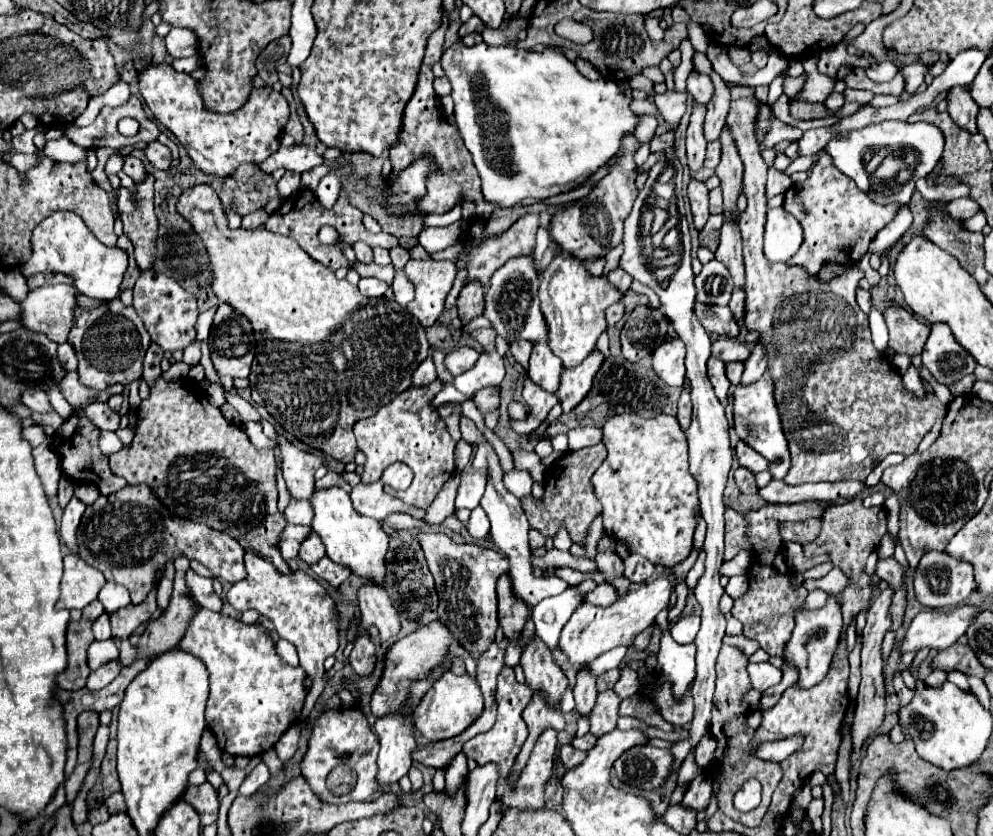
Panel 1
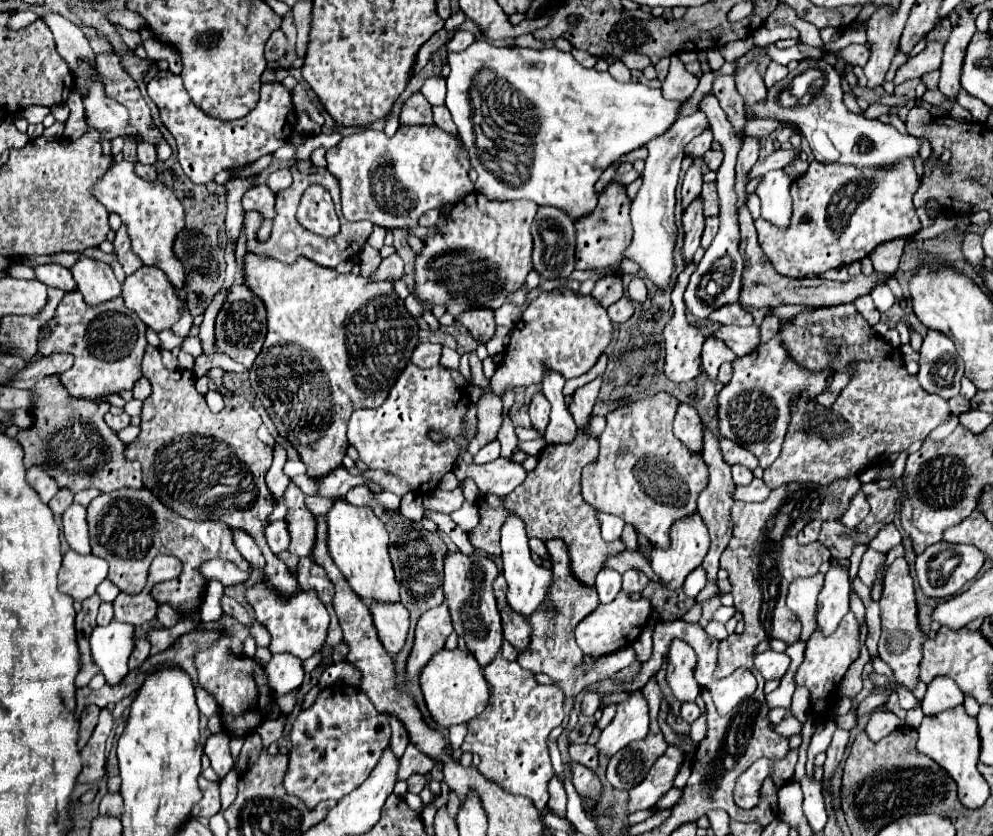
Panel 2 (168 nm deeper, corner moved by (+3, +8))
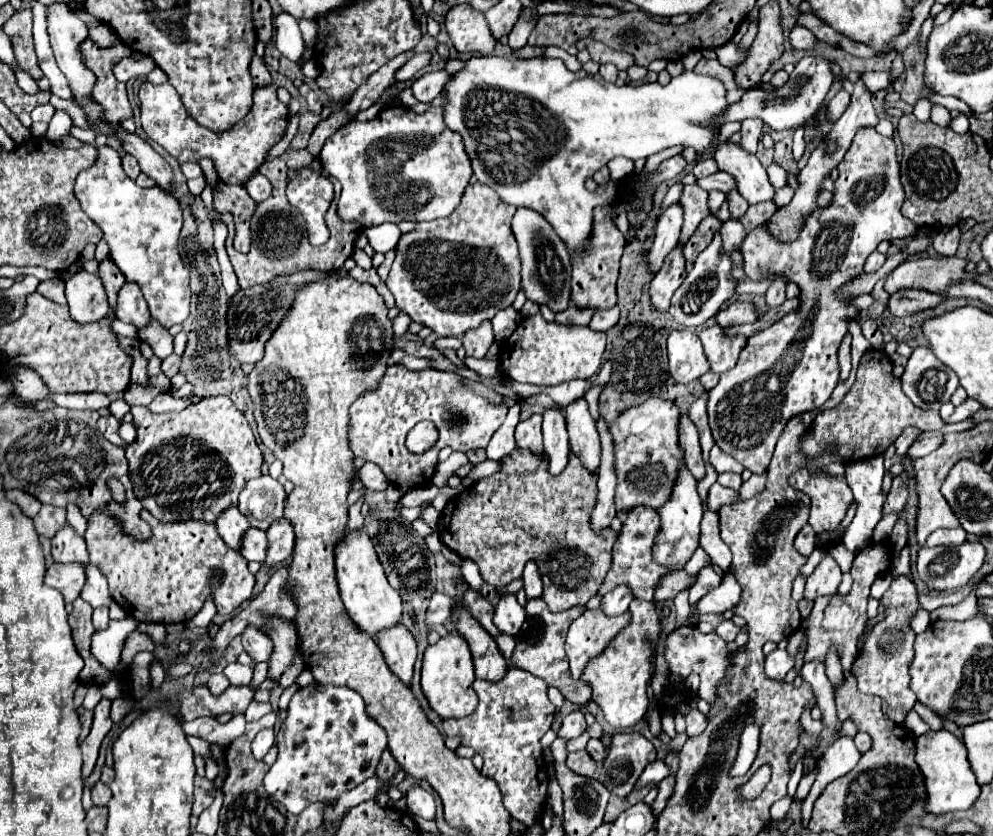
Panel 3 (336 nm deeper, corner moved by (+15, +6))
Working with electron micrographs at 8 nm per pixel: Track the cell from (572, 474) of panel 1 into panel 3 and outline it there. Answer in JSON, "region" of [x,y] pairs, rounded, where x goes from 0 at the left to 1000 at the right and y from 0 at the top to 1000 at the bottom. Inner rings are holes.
{"region":[[[519,536],[505,550],[505,562],[492,572],[478,577],[472,586],[458,591],[442,622],[442,641],[452,658],[464,667],[472,667],[482,677],[486,694],[494,701],[511,701],[527,689],[529,672],[537,670],[545,682],[547,720],[555,732],[567,732],[577,725],[587,725],[597,715],[615,677],[615,656],[621,646],[621,636],[609,632],[605,639],[597,639],[593,620],[601,598],[601,569],[593,567],[579,543],[569,560],[569,567],[553,569],[551,548],[539,545],[533,538]]]}

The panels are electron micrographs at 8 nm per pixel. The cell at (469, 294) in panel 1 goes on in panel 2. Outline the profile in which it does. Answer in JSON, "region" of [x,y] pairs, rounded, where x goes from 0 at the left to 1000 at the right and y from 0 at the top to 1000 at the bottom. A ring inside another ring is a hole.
{"region":[[[474,368],[470,373],[464,373],[464,378],[460,378],[458,383],[466,388],[476,400],[476,404],[484,409],[490,409],[498,397],[496,373],[492,373],[492,368]]]}

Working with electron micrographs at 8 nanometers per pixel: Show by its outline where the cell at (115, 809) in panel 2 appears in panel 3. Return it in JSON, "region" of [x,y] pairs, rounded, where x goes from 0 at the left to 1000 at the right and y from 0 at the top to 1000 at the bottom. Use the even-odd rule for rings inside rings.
{"region":[[[96,935],[94,945],[92,945],[92,952],[94,952],[94,959],[96,959],[96,962],[106,964],[106,962],[112,957],[112,945],[110,945],[110,940],[106,940],[104,935]]]}

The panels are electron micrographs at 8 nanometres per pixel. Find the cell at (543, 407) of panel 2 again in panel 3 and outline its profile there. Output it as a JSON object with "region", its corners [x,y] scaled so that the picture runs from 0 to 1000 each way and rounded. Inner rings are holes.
{"region":[[[537,495],[531,502],[525,502],[519,512],[519,529],[523,536],[531,536],[537,543],[545,545],[547,533],[545,533],[545,495]]]}

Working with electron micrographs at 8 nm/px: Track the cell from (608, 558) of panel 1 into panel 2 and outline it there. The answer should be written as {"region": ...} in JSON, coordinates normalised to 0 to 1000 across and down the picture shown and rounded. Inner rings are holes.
{"region":[[[603,617],[603,624],[605,624],[605,639],[607,639],[609,648],[621,646],[625,641],[627,629],[629,629],[629,624],[621,617]]]}

